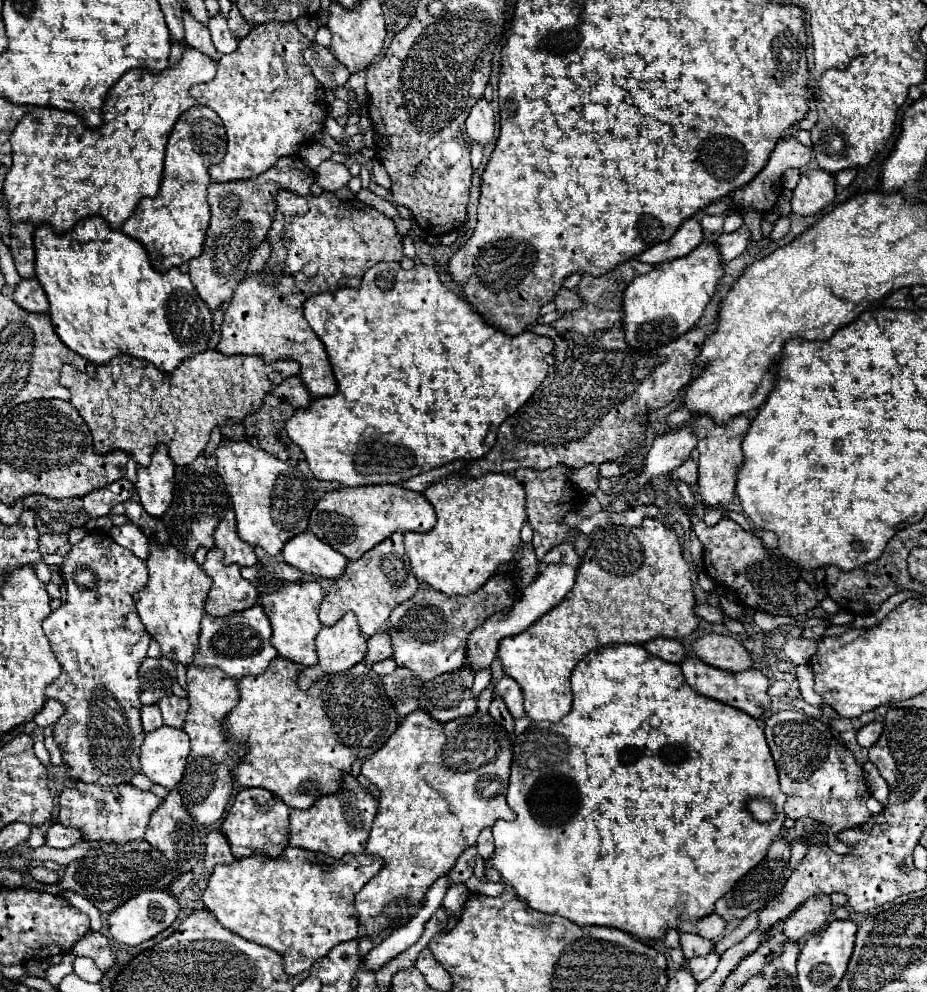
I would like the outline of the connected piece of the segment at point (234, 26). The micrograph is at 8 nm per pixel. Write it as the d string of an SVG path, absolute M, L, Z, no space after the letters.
M232 6L232 10L230 10L228 26L230 26L232 34L234 34L238 40L240 40L240 38L244 38L244 36L248 36L248 32L254 28L252 24L248 24L248 22L242 18L242 14L238 12L238 8L236 8L236 6Z

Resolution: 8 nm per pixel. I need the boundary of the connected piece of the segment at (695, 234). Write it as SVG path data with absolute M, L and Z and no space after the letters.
M690 218L678 228L678 232L668 242L648 248L646 252L642 252L638 256L638 260L646 262L646 264L662 264L662 262L670 262L670 260L688 256L702 242L702 238L704 238L704 234L702 234L698 220Z

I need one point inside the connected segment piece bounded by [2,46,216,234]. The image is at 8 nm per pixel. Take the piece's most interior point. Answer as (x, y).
(62, 172)

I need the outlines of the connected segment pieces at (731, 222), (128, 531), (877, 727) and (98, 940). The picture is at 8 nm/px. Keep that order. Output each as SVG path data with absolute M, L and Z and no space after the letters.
M734 210L734 212L730 212L730 214L726 216L726 220L724 220L724 232L734 232L734 230L740 228L742 224L744 224L744 220L742 220L742 212Z
M130 522L130 524L124 524L120 528L112 528L110 536L114 538L116 544L126 546L136 556L140 556L140 560L146 560L146 556L148 556L148 538L144 536L144 532L136 524Z
M870 722L858 730L858 744L864 748L870 748L882 732L882 722Z
M88 932L72 948L72 954L74 956L88 956L88 958L92 958L102 972L108 972L114 966L114 962L116 962L116 954L112 950L110 940L104 934L100 934L100 932Z

